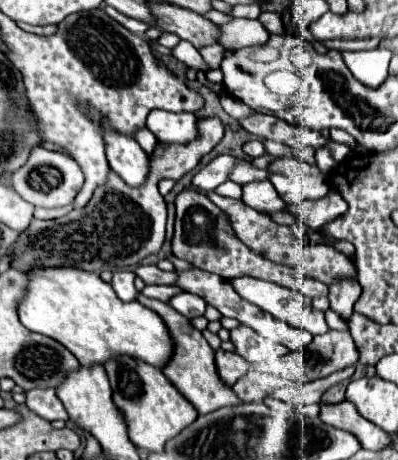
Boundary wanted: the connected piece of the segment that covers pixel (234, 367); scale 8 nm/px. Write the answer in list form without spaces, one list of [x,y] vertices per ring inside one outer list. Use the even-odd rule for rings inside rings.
[[[216,350],[214,360],[218,364],[218,372],[220,372],[222,380],[226,380],[230,386],[250,370],[250,364],[246,360],[242,360],[236,352]]]

